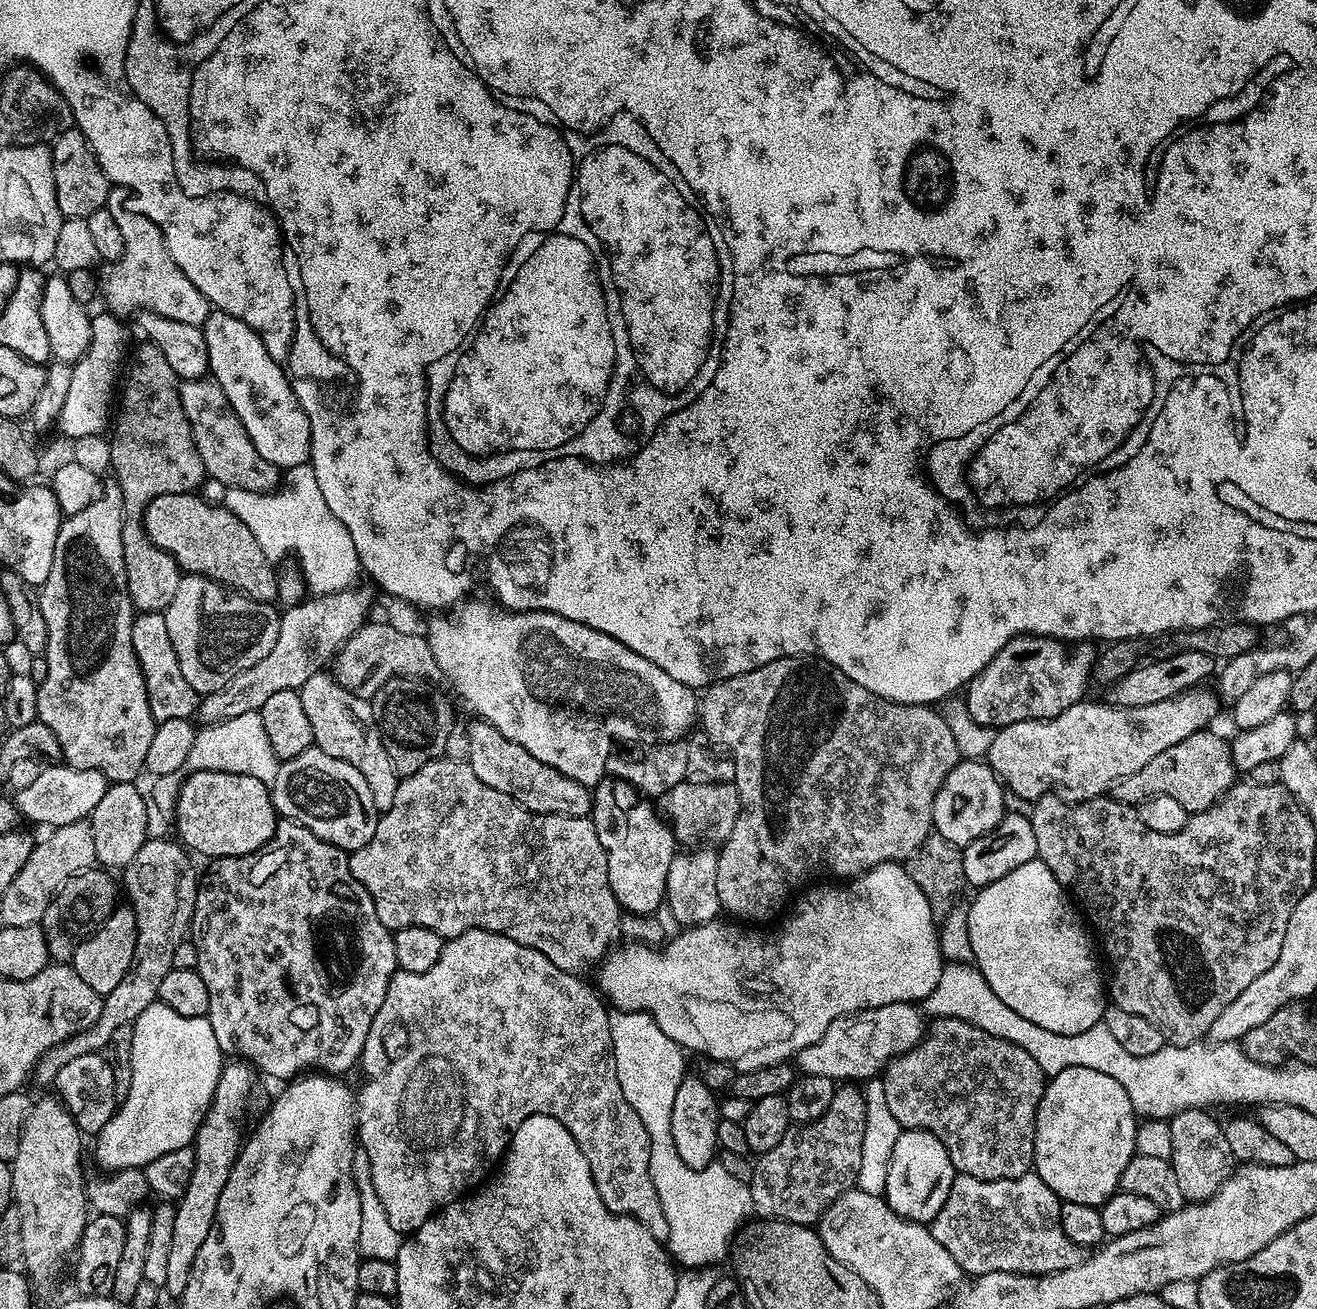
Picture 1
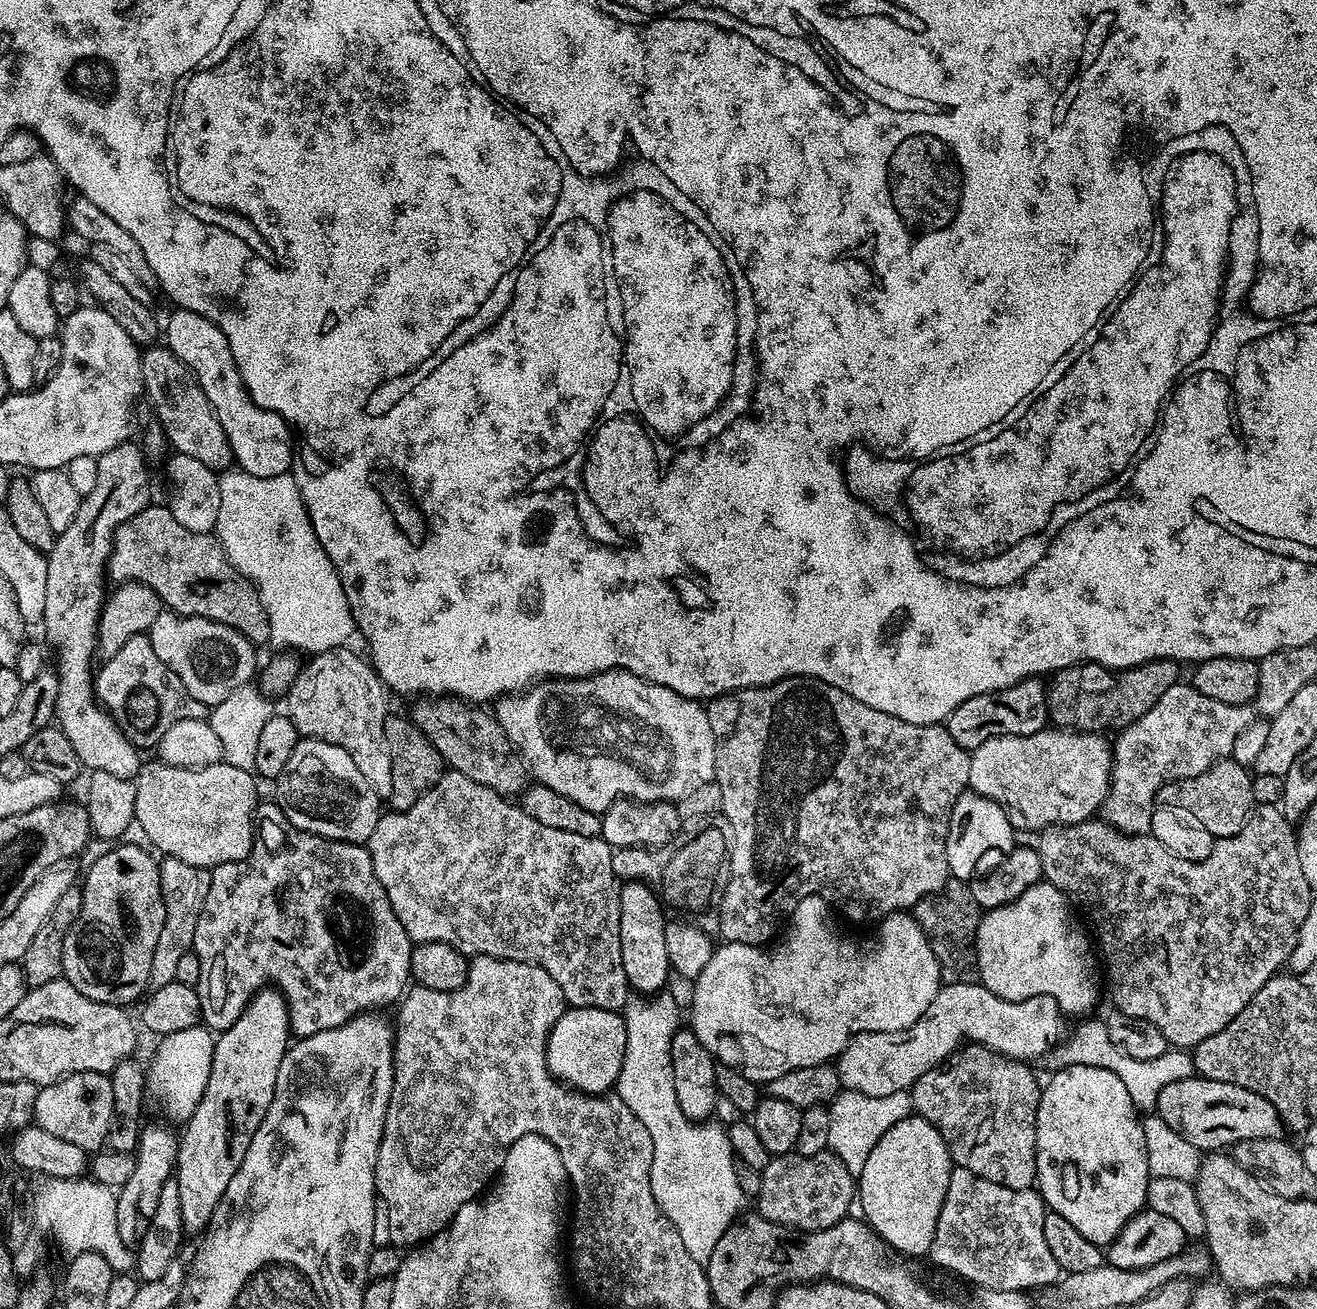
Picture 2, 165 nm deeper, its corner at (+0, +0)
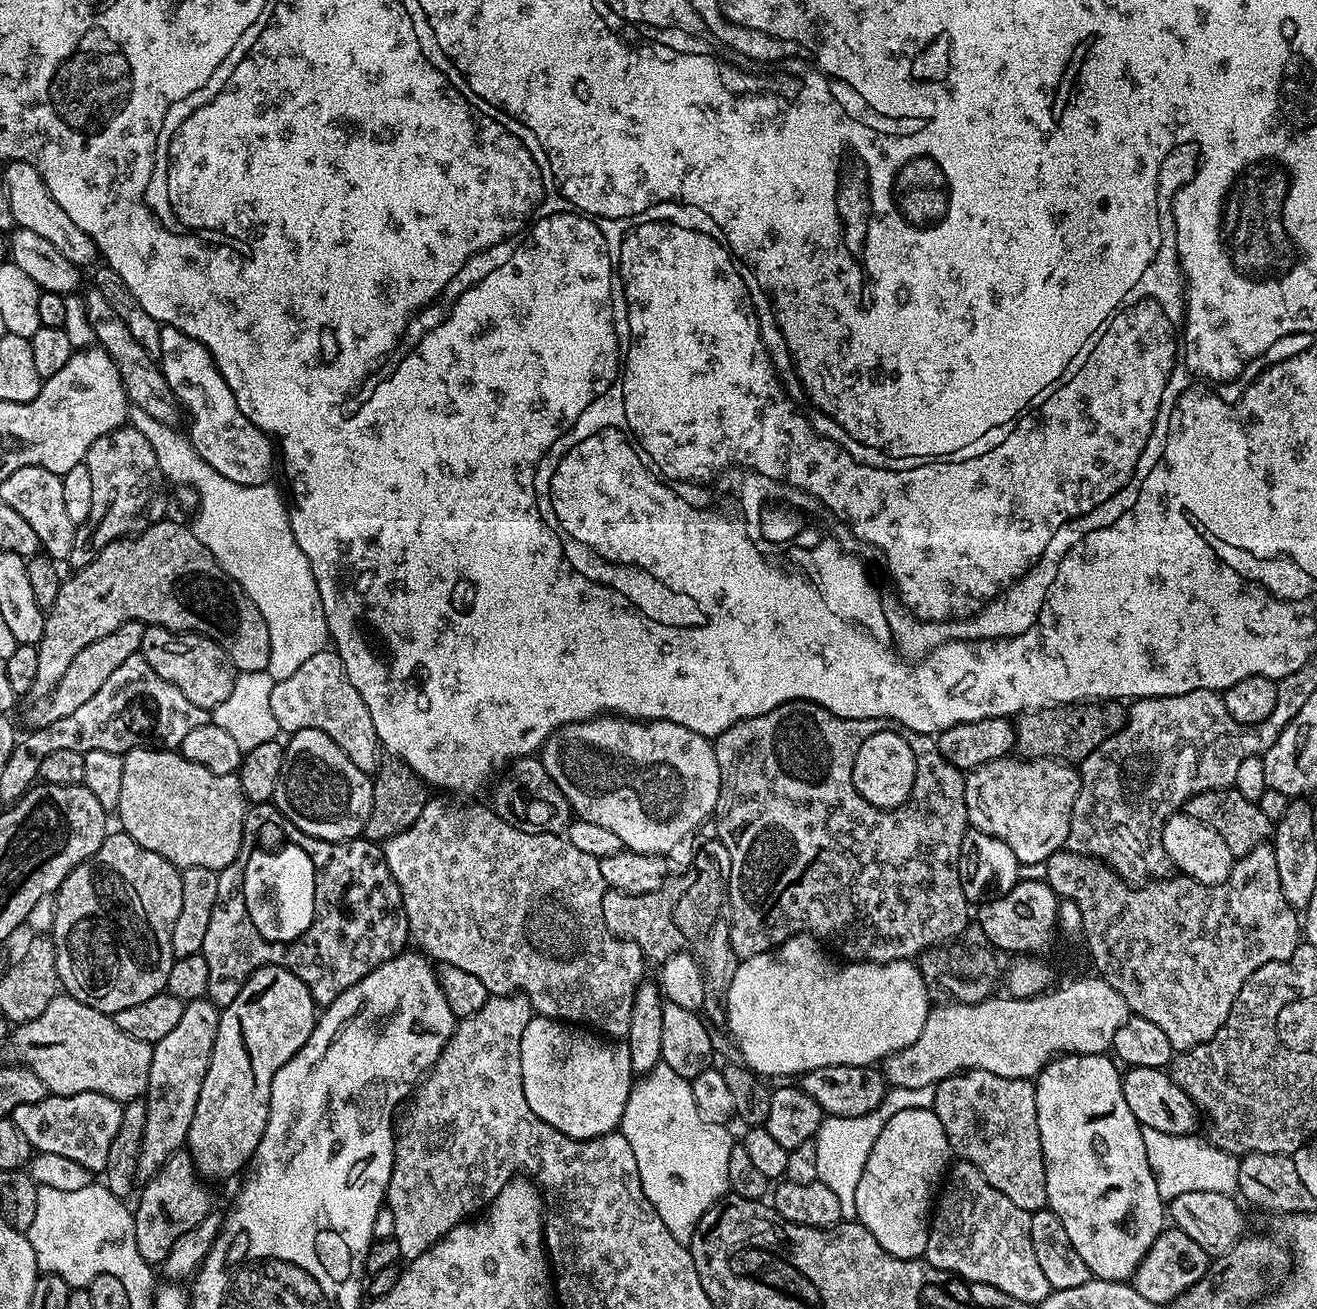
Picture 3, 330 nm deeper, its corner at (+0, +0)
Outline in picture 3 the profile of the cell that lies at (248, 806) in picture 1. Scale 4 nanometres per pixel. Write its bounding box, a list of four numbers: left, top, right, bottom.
[116,748,250,873]

